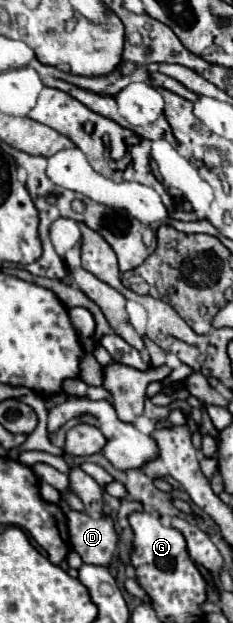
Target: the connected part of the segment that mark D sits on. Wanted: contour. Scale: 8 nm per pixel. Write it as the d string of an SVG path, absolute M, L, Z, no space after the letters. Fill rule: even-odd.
M70 511L66 517L70 545L82 557L82 561L92 565L110 565L118 543L112 517L90 517L84 511Z

